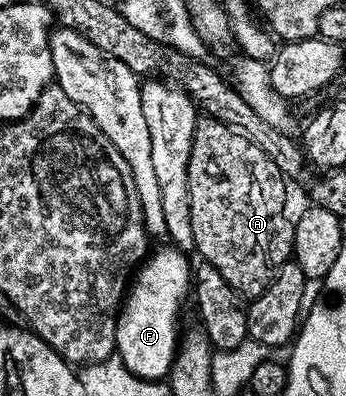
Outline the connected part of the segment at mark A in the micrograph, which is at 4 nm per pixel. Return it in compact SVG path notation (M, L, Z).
M213 117L196 121L189 160L194 253L213 264L244 299L261 296L280 268L292 261L295 223L287 219L287 188L277 165L244 133Z

